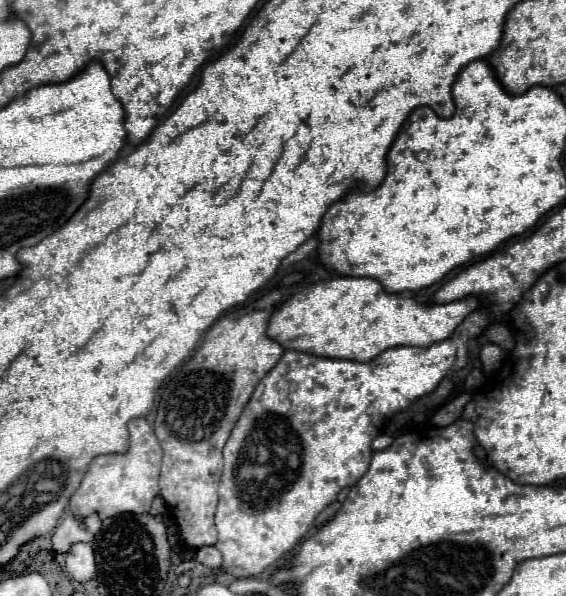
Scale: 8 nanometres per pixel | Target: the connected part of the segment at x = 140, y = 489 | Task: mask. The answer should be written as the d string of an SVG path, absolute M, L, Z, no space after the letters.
M146 418L130 420L128 432L130 432L128 452L96 456L90 462L82 484L70 498L68 508L76 518L86 518L90 514L98 514L104 520L104 518L124 514L124 512L132 512L132 514L150 512L150 504L158 496L162 446L154 434L152 424Z

